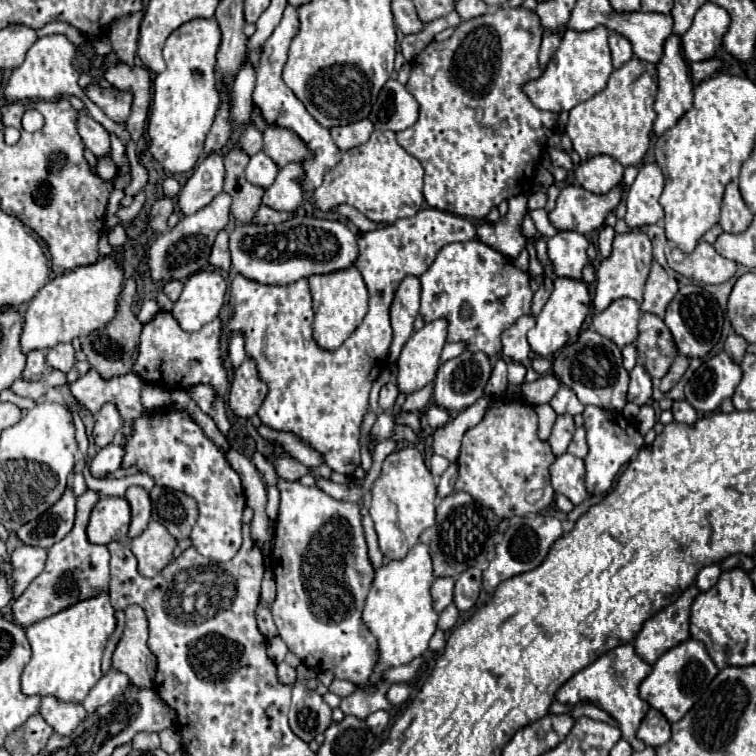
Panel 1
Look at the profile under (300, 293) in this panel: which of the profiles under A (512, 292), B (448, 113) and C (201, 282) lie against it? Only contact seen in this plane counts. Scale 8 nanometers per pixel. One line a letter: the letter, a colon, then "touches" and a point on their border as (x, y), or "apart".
A: touches (442, 248)
B: touches (451, 212)
C: touches (227, 290)

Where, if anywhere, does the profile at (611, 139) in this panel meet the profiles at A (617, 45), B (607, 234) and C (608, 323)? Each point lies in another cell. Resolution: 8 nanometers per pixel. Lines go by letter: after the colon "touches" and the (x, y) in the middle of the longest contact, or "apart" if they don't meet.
A: touches (625, 63)
B: apart
C: apart

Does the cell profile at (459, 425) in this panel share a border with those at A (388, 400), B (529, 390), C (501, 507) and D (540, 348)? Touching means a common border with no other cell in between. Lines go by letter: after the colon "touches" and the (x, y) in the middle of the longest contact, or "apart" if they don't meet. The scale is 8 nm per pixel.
A: apart
B: apart
C: touches (470, 428)
D: apart

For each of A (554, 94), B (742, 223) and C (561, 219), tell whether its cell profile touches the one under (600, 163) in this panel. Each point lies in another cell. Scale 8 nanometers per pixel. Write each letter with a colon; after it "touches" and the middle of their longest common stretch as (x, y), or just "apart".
A: apart
B: apart
C: touches (594, 192)

